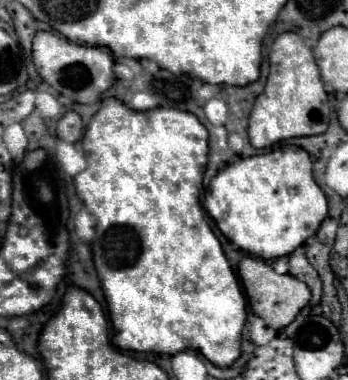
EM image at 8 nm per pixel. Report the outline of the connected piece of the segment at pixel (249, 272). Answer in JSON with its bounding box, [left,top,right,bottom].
[238,257,310,329]

